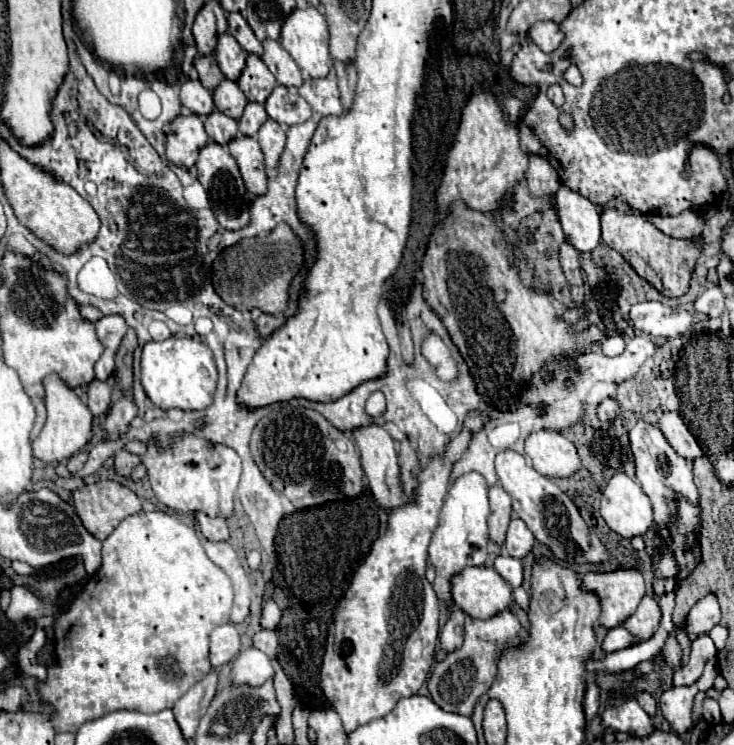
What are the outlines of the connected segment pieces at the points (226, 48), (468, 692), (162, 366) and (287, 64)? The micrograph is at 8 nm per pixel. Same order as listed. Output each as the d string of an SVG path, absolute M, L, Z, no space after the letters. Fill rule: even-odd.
M228 32L220 34L214 54L216 54L216 62L218 62L220 70L224 72L224 76L230 80L238 80L244 70L244 64L246 64L246 52L236 42L236 38Z
M510 610L498 612L494 618L488 620L476 620L476 618L466 618L464 624L464 644L448 652L442 662L438 662L428 678L428 690L430 698L446 712L456 712L462 716L472 716L476 700L492 686L494 676L496 676L496 664L502 654L502 650L518 646L524 642L520 636L520 622ZM474 668L474 674L472 674ZM462 694L462 700L460 700Z
M172 336L162 342L148 342L142 348L142 386L148 398L162 410L204 410L214 400L216 364L212 350L190 336Z
M266 38L262 44L264 44L262 60L270 68L270 72L276 76L278 84L282 84L286 88L302 86L302 82L304 82L302 72L300 72L298 64L292 60L292 56L280 46L280 42Z

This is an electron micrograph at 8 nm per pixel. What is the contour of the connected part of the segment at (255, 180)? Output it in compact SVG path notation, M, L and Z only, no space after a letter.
M236 136L228 142L228 150L230 150L232 158L238 162L238 168L246 182L246 188L254 196L266 194L268 178L266 178L264 158L262 158L258 140L254 136Z

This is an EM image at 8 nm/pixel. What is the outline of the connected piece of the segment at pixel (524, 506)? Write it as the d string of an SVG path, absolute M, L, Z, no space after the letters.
M502 450L496 454L494 464L496 464L496 474L500 484L512 496L514 512L526 522L526 526L536 536L536 540L550 546L556 558L570 564L572 562L602 564L608 558L606 548L602 546L598 536L586 526L574 502L550 478L538 474L522 454L514 450Z

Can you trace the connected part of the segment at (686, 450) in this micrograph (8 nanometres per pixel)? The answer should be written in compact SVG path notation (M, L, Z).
M664 412L662 418L658 420L658 426L660 426L662 434L666 436L666 440L672 444L672 448L680 456L684 456L688 460L702 456L702 450L700 450L696 438L690 434L690 430L686 428L686 424L678 412Z

